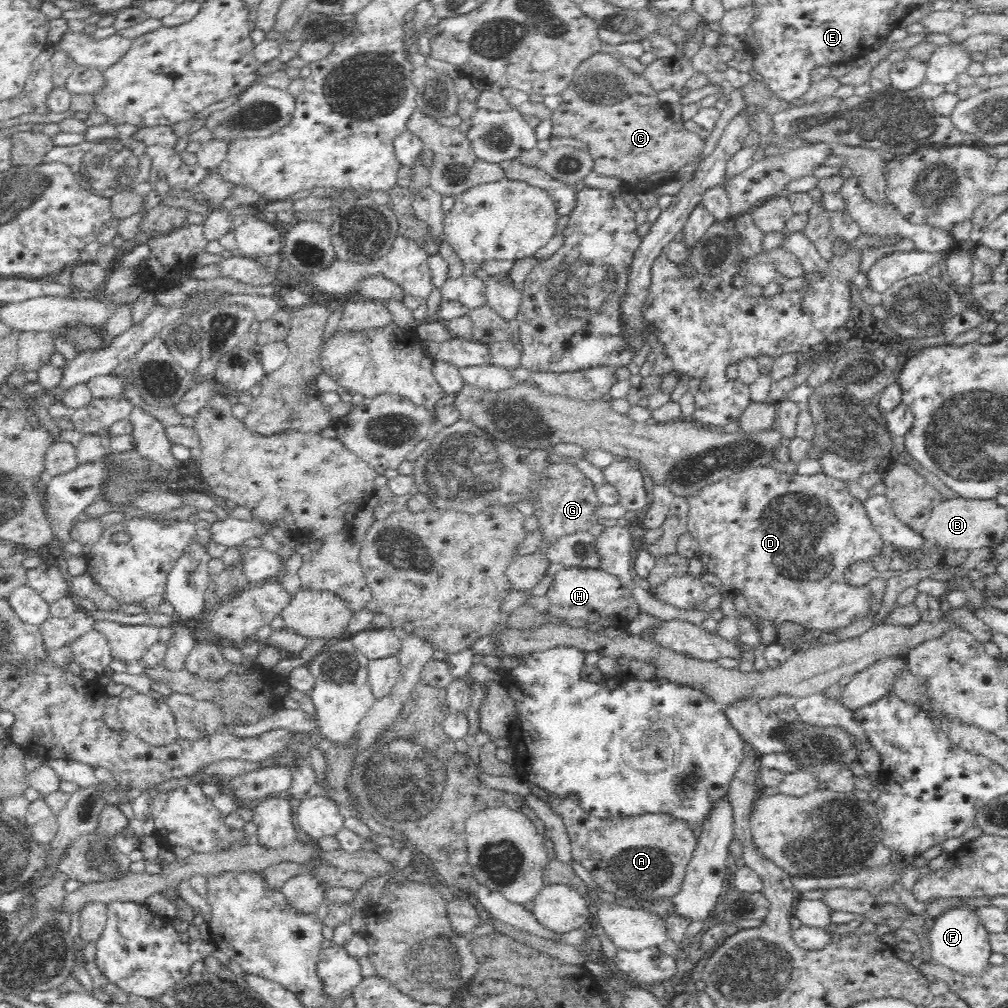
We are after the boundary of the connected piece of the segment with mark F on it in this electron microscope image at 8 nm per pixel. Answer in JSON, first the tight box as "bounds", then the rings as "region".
{"bounds":[928,904,993,977],"region":[[[962,904],[950,907],[946,912],[934,918],[932,928],[928,932],[932,960],[944,969],[962,976],[980,977],[990,968],[990,956],[993,950],[989,941],[989,932],[974,914],[975,907]]]}

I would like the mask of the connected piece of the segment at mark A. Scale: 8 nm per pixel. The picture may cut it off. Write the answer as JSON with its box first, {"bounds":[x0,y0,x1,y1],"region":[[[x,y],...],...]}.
{"bounds":[547,795,698,909],"region":[[[550,795],[547,803],[566,825],[573,860],[589,871],[602,891],[615,895],[618,905],[638,909],[642,900],[652,900],[656,896],[671,898],[680,890],[698,837],[697,831],[686,822],[677,821],[673,816],[662,813],[618,817],[614,820],[596,818],[582,810],[579,800],[574,797],[560,799]]]}

